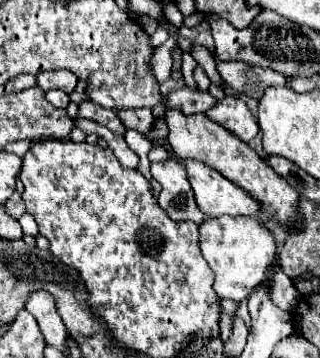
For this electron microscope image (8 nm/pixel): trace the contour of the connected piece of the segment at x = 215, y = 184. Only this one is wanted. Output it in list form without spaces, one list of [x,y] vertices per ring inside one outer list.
[[[185,161],[185,167],[195,201],[207,217],[259,215],[259,203],[255,197],[251,197],[245,189],[235,187],[235,183],[227,181],[221,173],[215,173],[211,167],[199,161]]]

